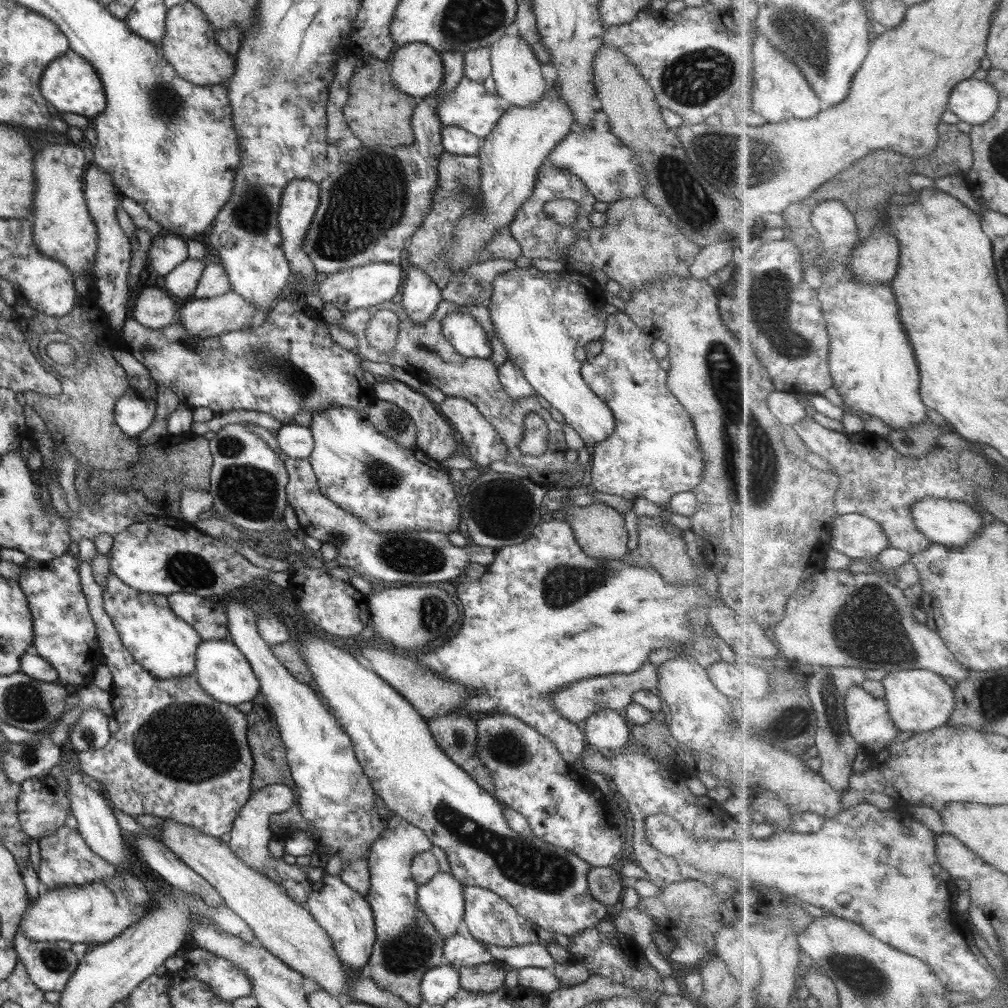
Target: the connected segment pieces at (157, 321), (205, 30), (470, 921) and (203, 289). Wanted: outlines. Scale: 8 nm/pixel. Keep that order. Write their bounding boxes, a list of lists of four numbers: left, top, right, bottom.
[[132,287,178,330],[160,3,236,86],[464,885,557,948],[193,256,231,299]]

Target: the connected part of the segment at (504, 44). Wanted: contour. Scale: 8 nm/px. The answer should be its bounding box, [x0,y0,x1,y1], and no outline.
[491,36,546,107]

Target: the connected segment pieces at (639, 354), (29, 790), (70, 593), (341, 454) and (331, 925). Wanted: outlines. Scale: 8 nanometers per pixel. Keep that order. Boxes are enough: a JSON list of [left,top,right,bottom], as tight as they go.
[[581,311,704,508],[17,773,71,840],[18,554,103,691],[309,406,460,535],[306,870,375,977]]

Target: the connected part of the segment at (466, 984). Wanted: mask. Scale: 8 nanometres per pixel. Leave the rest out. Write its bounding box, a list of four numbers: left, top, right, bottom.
[458,959,510,993]

